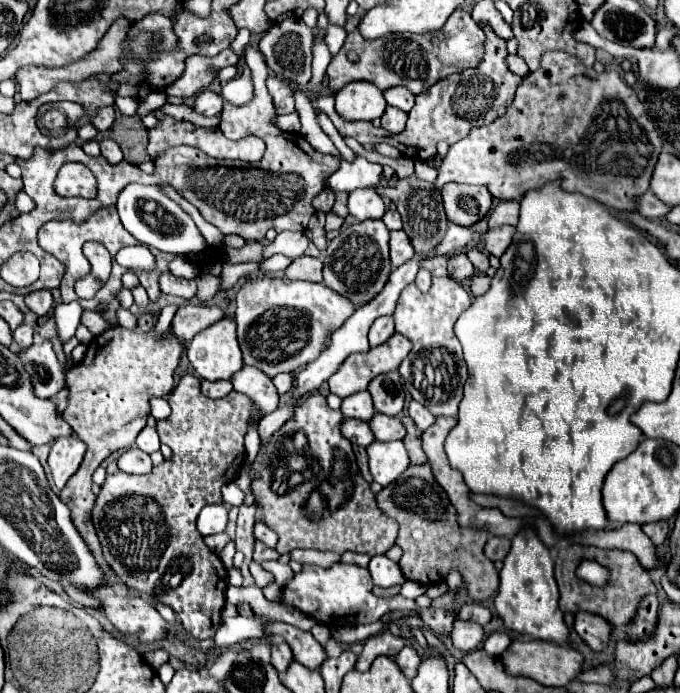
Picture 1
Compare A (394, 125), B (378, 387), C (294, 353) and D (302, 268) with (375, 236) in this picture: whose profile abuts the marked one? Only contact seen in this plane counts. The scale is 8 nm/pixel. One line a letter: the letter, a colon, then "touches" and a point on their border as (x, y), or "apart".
A: apart
B: apart
C: touches (340, 294)
D: touches (321, 270)

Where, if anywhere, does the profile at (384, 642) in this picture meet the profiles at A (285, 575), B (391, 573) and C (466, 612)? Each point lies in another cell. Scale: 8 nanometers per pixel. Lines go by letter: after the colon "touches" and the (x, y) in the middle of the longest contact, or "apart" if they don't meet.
A: apart
B: apart
C: apart

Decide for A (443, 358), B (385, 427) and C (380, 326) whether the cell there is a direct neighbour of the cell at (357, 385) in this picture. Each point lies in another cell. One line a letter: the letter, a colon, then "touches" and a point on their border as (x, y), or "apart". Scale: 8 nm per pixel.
A: touches (409, 351)
B: apart
C: touches (384, 342)

